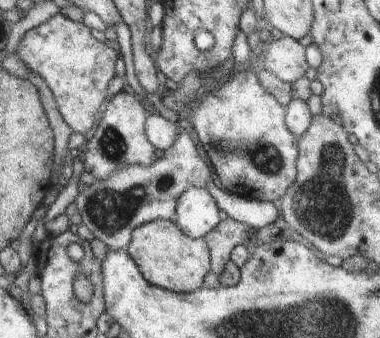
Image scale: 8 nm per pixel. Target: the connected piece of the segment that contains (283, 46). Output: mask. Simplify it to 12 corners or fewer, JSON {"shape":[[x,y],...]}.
{"shape":[[289,35],[268,43],[264,68],[286,83],[309,68]]}

